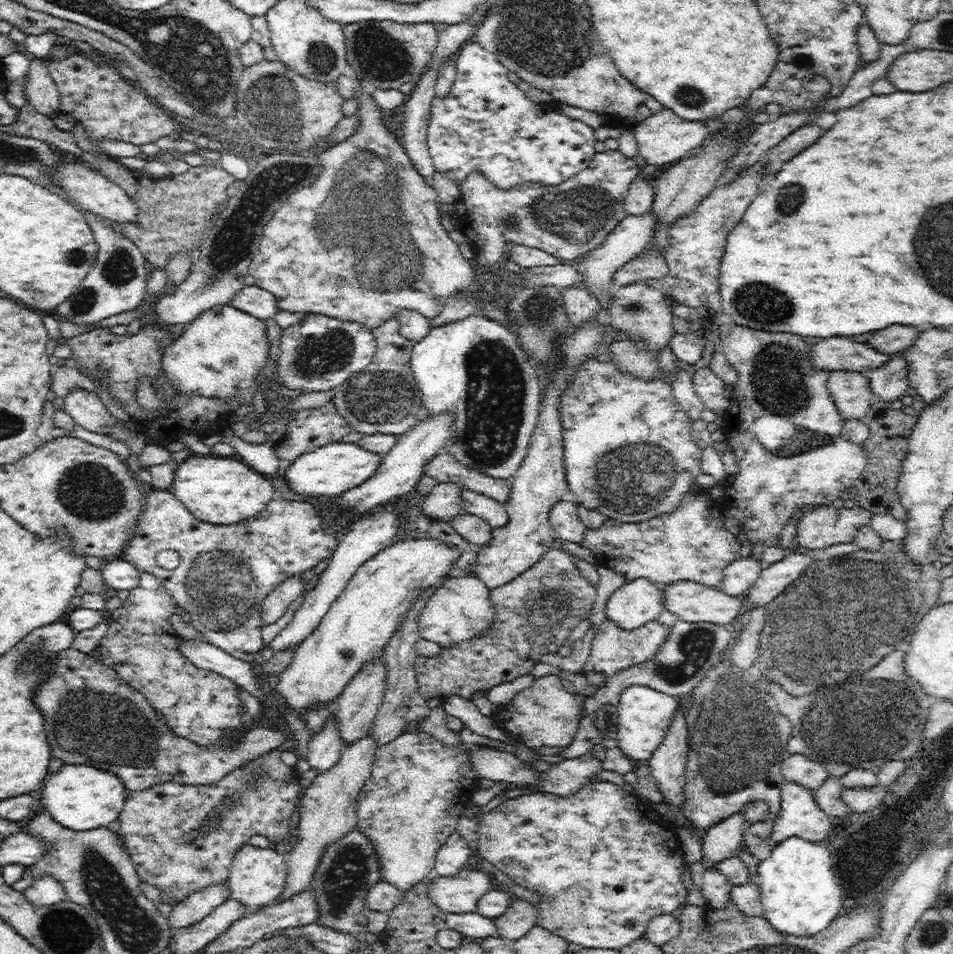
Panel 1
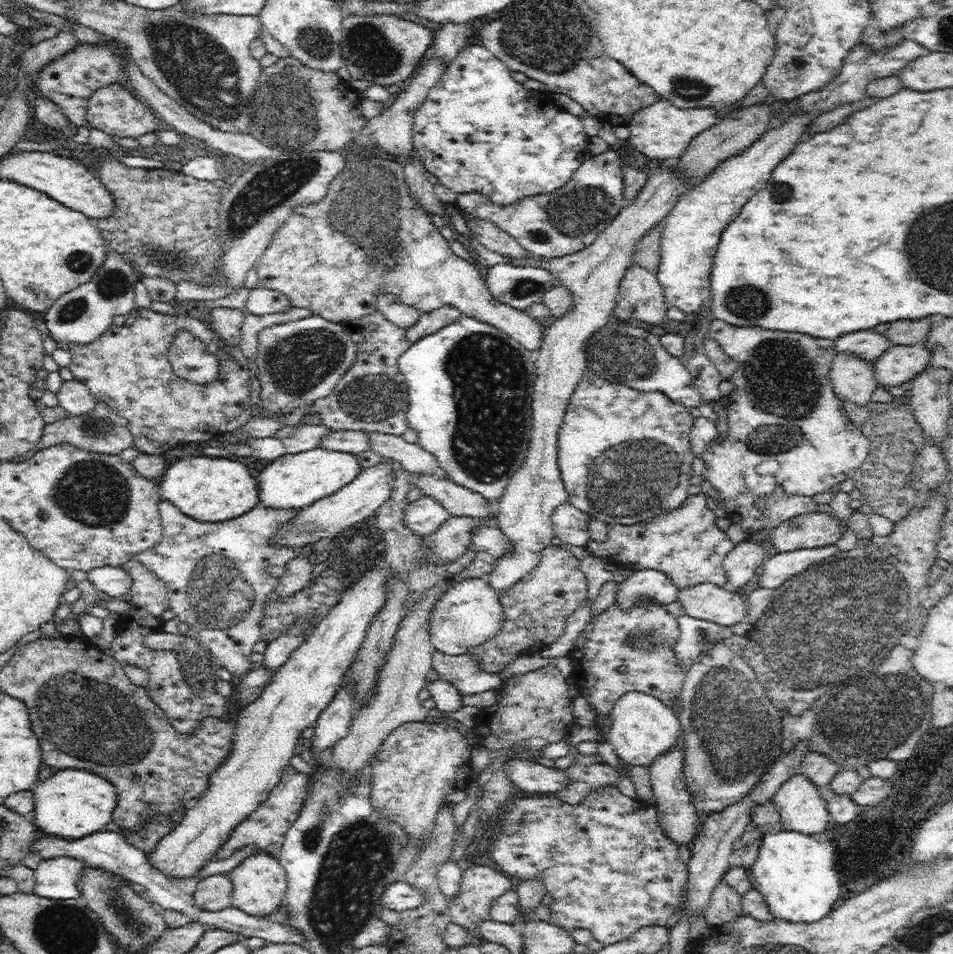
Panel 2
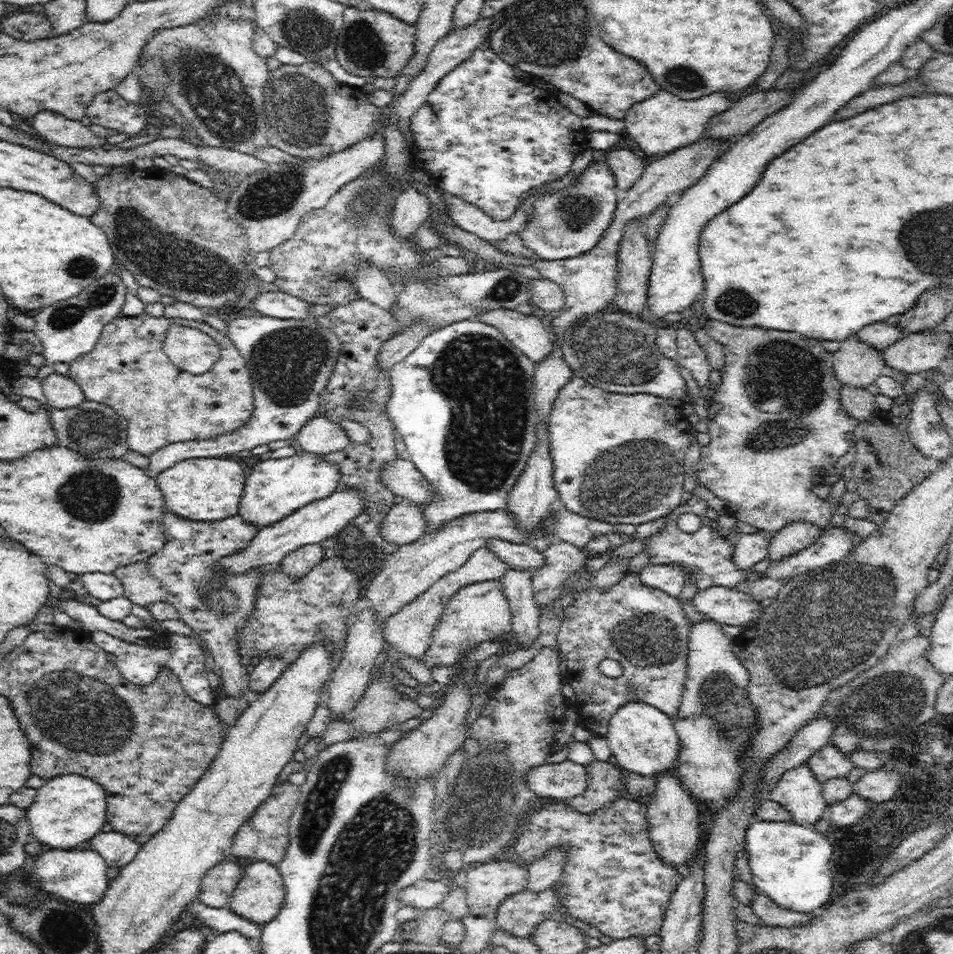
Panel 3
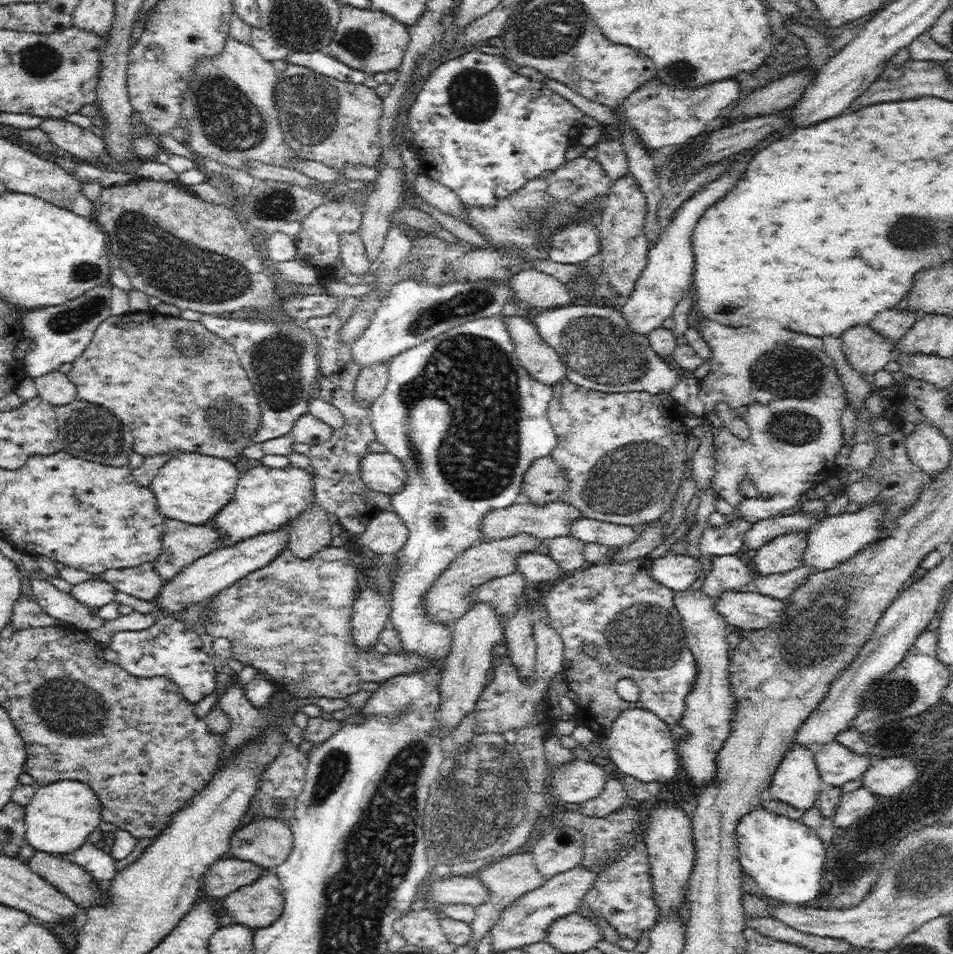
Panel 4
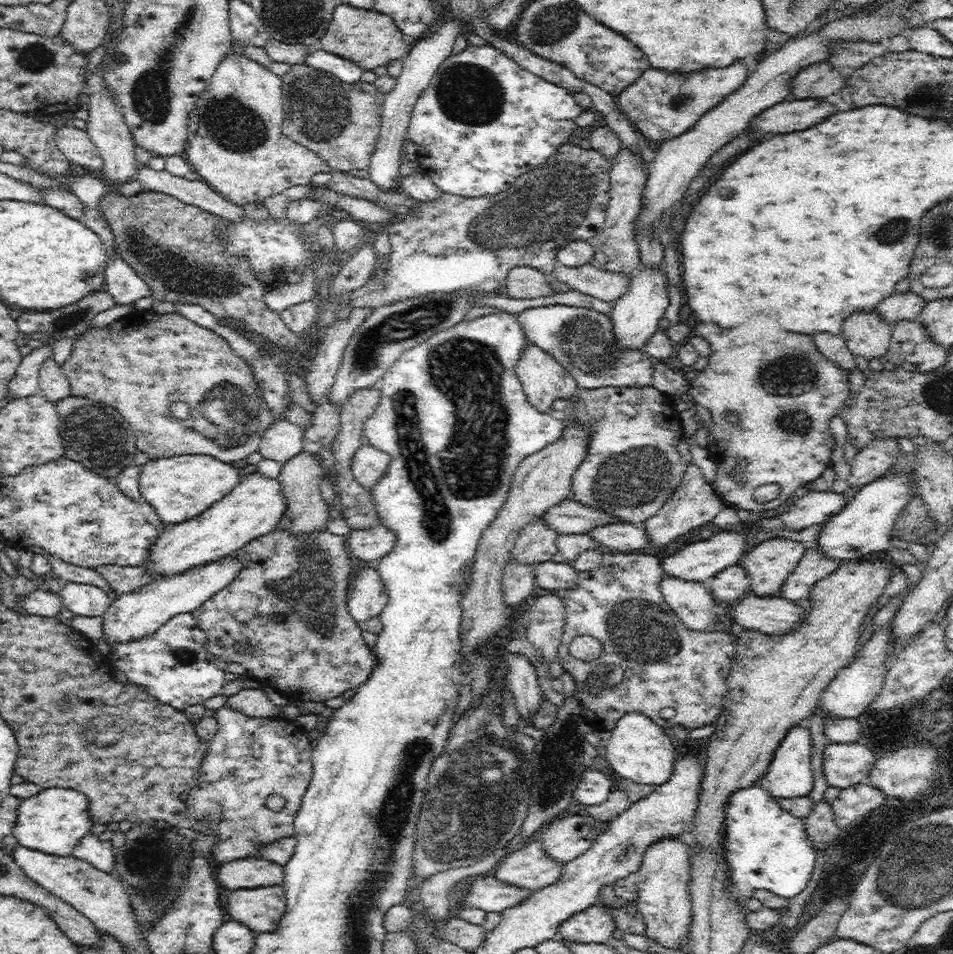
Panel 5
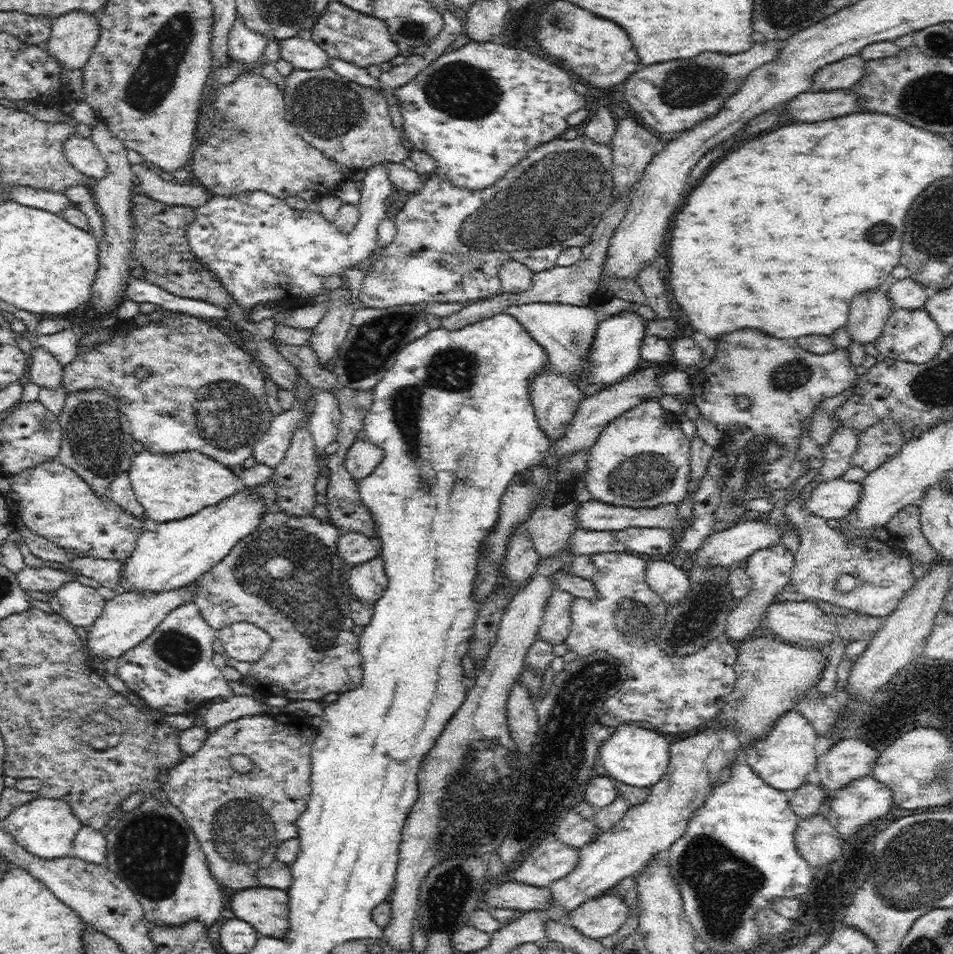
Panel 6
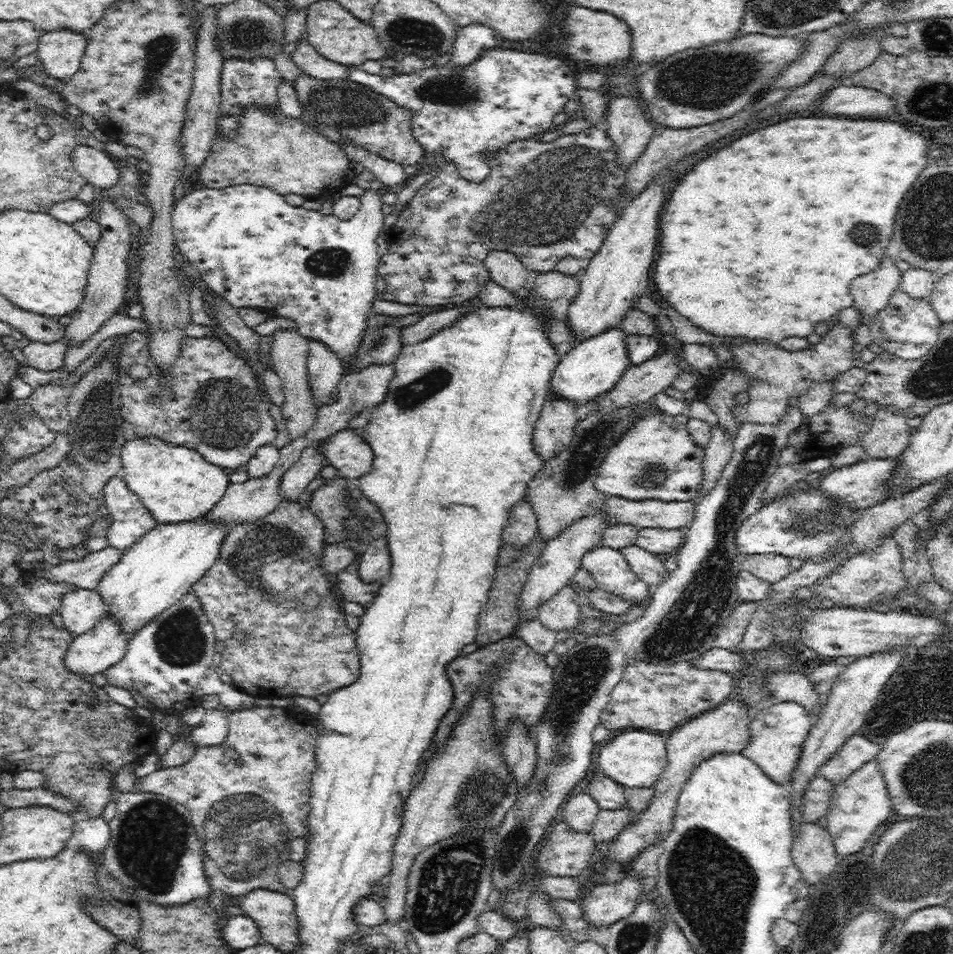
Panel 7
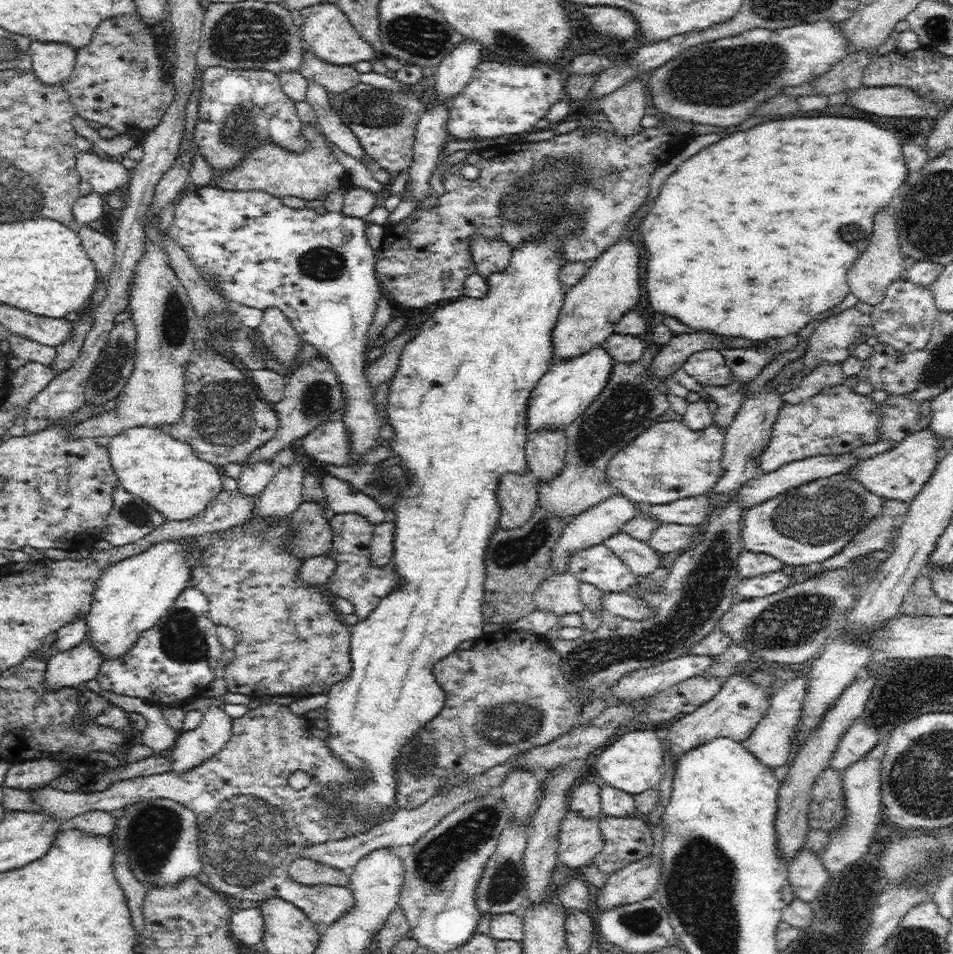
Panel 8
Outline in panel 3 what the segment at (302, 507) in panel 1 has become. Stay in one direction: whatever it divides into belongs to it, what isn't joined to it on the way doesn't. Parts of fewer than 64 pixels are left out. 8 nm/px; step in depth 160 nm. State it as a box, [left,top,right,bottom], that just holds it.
[147,510,269,696]

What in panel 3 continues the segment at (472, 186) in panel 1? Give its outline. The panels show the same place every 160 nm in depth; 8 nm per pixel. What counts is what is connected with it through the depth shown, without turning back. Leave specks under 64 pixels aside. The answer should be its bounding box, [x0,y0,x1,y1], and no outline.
[515,160,617,261]

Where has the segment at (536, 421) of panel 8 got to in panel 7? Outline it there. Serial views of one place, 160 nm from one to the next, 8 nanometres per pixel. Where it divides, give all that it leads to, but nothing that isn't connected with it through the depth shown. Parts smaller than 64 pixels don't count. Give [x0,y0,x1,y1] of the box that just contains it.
[550,327,629,406]

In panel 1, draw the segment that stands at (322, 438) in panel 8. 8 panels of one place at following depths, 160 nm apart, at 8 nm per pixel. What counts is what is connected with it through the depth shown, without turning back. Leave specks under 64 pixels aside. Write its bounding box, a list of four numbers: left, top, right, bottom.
[460,489,508,529]

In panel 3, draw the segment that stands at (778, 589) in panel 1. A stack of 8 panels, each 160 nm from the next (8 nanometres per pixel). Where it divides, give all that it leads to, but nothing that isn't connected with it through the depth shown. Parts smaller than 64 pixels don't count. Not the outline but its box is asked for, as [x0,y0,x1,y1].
[765,527,860,580]

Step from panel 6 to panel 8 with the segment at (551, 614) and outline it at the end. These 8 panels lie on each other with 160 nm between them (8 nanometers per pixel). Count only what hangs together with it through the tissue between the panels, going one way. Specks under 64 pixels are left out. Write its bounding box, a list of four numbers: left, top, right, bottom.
[534,570,585,616]

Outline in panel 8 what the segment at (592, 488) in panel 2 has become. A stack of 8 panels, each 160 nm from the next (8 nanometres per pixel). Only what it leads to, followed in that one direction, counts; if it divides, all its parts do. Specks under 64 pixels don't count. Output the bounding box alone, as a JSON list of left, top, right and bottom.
[606,418,725,505]

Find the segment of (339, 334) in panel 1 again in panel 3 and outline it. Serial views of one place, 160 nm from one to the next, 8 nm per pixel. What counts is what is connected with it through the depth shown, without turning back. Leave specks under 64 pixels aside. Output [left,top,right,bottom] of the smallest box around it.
[145,315,340,479]

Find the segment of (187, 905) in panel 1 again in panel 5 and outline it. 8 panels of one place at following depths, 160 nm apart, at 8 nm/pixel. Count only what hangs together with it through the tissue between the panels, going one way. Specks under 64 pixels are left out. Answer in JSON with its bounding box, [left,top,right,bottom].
[215,857,284,891]

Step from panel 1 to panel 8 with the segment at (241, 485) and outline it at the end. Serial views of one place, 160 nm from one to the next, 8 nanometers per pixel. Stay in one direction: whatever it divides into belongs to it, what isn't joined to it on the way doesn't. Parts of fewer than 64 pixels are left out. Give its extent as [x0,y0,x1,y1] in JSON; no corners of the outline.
[107,427,222,520]

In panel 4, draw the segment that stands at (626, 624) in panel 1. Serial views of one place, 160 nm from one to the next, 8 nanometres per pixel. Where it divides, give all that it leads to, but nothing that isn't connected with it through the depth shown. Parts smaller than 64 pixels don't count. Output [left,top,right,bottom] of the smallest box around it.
[650,553,703,591]

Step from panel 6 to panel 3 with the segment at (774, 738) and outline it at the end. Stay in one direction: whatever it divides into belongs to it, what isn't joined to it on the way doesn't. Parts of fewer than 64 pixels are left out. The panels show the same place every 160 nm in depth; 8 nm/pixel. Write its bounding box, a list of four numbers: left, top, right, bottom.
[768,763,827,825]

